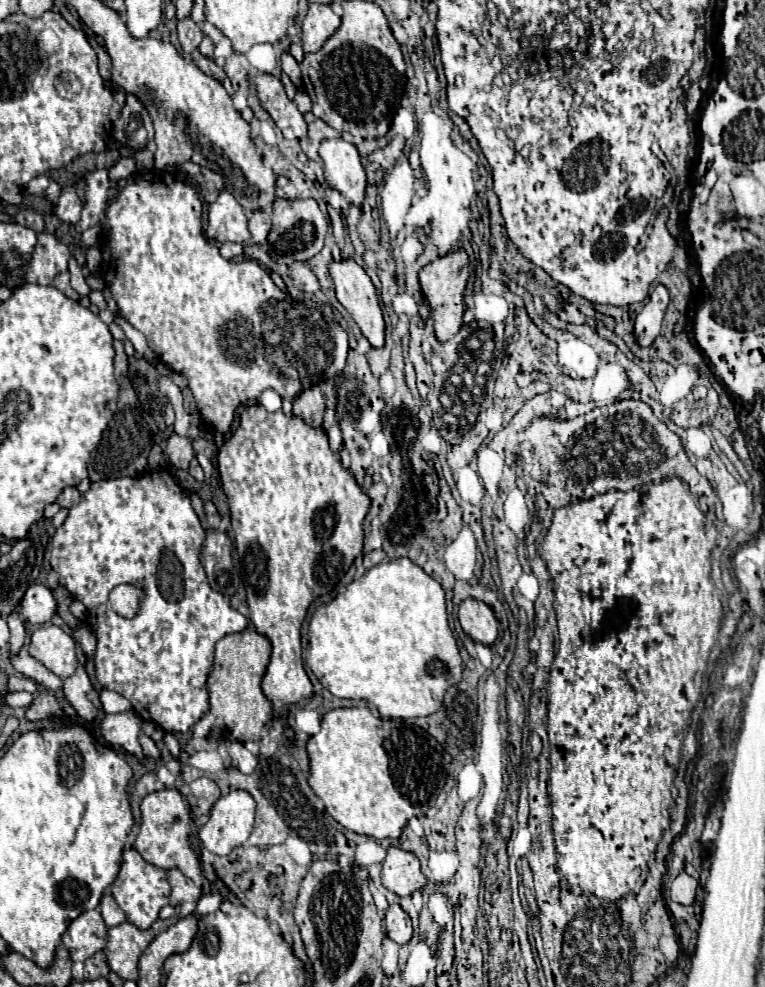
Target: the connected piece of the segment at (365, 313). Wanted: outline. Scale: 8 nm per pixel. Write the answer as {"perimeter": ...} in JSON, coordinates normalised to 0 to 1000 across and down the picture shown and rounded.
{"perimeter":[[[463,261],[434,265],[429,272],[431,272],[431,280],[437,284],[437,290],[439,290],[442,306],[460,318],[463,326],[471,330],[471,334],[481,342],[481,347],[486,351],[499,351],[502,349],[502,322],[499,322],[499,314],[497,314],[497,308],[492,302],[492,292],[486,288],[484,280],[476,276],[473,270],[468,270],[463,265]]]}

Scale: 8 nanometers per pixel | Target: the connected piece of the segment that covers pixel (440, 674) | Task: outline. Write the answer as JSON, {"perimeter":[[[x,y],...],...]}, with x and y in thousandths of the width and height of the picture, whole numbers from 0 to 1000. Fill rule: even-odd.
{"perimeter":[[[533,565],[497,569],[471,588],[455,592],[450,602],[413,614],[403,632],[400,673],[431,703],[439,707],[478,709],[502,729],[567,723],[578,715],[580,701],[596,693],[604,683],[604,667],[586,634],[578,594]]]}

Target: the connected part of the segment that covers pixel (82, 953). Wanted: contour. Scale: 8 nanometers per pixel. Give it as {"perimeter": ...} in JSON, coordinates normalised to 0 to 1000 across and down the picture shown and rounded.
{"perimeter":[[[112,922],[99,932],[92,934],[89,942],[81,946],[81,956],[92,965],[92,971],[102,967],[102,975],[110,975],[123,965],[139,958],[139,936],[128,922]]]}

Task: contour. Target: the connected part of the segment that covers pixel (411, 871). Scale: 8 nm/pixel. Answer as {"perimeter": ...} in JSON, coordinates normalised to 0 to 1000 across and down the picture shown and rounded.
{"perimeter":[[[510,857],[505,871],[499,873],[499,896],[528,910],[552,902],[557,888],[549,883],[549,873],[539,863]]]}

